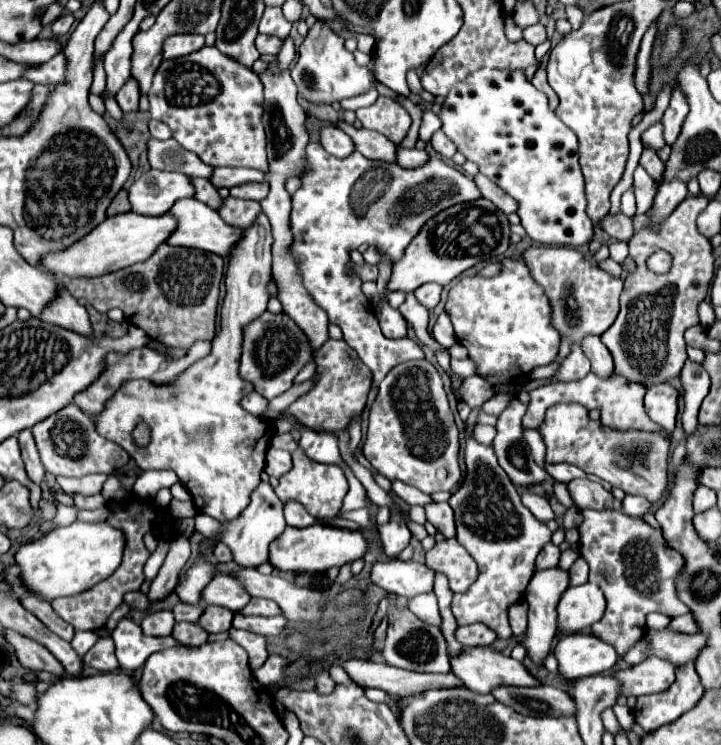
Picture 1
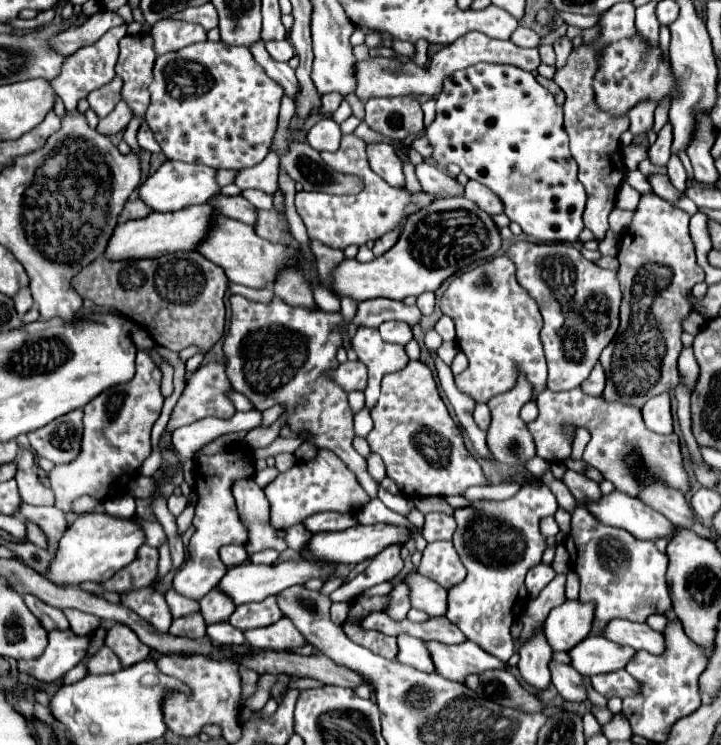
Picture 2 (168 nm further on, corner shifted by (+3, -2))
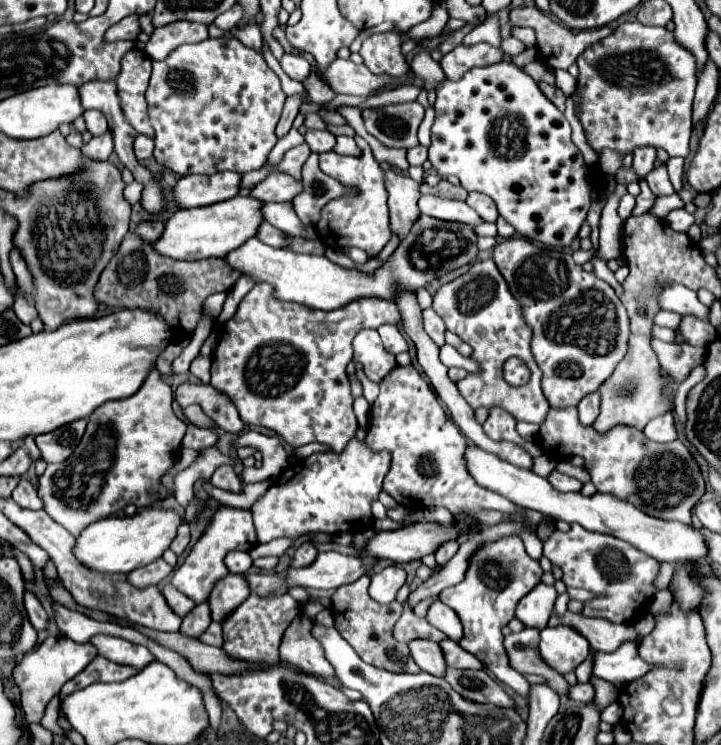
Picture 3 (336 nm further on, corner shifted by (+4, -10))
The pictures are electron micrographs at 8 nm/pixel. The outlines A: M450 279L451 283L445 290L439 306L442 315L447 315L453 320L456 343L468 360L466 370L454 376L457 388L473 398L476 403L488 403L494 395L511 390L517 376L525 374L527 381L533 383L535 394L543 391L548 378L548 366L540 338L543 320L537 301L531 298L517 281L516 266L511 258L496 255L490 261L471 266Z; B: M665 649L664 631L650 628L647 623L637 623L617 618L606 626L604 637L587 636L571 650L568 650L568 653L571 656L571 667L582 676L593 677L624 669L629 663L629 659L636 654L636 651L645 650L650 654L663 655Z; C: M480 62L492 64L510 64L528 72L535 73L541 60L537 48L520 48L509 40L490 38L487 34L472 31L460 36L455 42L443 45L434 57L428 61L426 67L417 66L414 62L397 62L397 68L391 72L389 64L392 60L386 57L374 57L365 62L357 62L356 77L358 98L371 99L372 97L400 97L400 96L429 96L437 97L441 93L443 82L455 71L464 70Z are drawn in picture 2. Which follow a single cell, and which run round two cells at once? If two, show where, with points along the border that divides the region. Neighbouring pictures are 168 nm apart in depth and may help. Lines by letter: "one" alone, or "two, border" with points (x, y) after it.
A: one
B: two, border (604, 637), (622, 645), (629, 645), (636, 650)
C: one

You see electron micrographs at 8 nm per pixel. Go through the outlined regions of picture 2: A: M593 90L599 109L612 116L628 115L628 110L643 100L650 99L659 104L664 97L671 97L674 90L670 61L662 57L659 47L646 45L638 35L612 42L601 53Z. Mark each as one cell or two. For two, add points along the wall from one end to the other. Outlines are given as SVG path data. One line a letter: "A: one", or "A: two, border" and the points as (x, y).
A: one

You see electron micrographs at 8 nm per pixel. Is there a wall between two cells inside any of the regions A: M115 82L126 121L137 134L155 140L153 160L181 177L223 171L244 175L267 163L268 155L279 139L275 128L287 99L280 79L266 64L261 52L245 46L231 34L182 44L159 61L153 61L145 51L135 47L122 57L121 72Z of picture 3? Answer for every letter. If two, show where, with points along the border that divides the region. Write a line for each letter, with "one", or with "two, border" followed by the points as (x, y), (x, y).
A: two, border (153, 61), (144, 99), (154, 138)

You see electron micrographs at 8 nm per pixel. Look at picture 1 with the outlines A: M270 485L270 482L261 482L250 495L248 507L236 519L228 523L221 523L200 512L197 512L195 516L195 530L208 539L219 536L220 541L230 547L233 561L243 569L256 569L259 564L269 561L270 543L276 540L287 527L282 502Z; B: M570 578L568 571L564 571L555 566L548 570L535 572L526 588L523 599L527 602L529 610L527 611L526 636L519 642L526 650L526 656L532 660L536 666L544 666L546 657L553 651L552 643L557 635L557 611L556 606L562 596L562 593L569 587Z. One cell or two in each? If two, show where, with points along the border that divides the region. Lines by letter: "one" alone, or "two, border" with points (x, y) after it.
A: one
B: one

